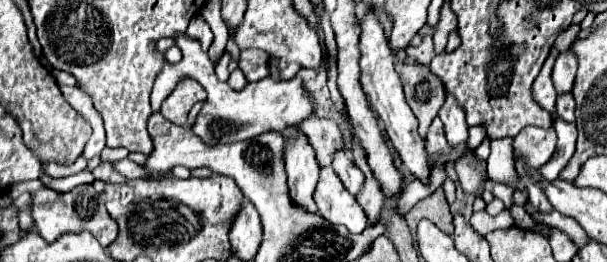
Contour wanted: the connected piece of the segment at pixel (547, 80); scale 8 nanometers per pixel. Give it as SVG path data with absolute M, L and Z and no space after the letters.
M552 51L550 57L546 59L538 79L532 85L534 99L540 103L540 107L544 107L550 113L556 111L556 107L554 107L556 105L556 89L554 89L554 83L552 83L552 67L554 67L556 57L558 57L558 51Z

